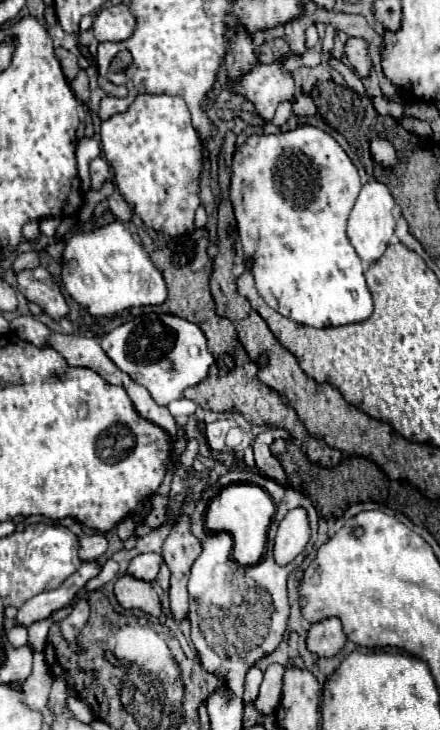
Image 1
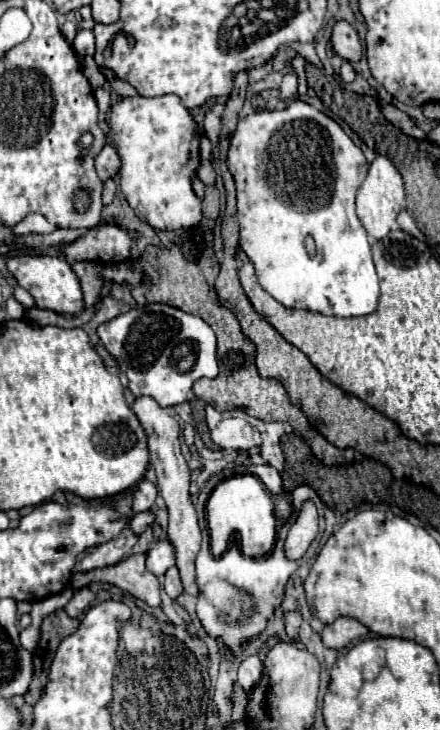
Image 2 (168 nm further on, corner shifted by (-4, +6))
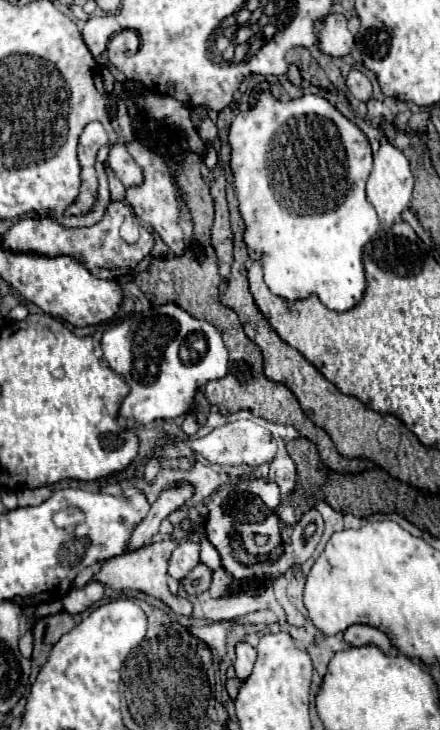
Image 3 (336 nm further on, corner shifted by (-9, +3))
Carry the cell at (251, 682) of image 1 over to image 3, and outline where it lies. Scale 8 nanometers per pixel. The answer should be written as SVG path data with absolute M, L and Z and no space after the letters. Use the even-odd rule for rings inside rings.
M248 642L236 646L236 662L234 662L234 668L236 668L236 676L238 676L240 682L244 682L252 674L256 656L258 656L256 654L256 648L252 648Z

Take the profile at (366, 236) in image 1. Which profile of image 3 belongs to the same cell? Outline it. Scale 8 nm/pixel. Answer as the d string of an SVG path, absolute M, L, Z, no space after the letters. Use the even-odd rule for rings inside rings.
M382 140L380 150L374 156L374 170L368 178L368 186L366 186L366 196L368 202L376 208L376 214L380 218L380 224L384 226L392 226L404 208L410 208L410 198L412 198L412 184L414 184L414 176L408 168L408 160L406 156L394 148L388 140Z

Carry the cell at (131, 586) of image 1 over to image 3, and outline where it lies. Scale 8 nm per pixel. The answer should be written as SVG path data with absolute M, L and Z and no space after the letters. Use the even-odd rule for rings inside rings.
M160 540L160 542L154 542L154 544L148 544L148 546L142 546L138 548L136 552L126 552L126 554L120 554L116 558L110 558L102 564L100 572L94 574L92 580L104 584L104 586L110 586L114 590L140 590L160 602L164 602L166 606L170 606L176 614L184 614L184 616L190 616L192 612L192 604L188 600L176 600L170 590L168 590L168 584L166 584L166 564L168 564L168 558L172 554L172 550L178 546L178 542L174 540Z

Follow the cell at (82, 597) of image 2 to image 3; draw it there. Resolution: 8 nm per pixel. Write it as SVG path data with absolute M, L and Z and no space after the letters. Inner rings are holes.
M90 582L82 588L82 592L84 592L84 596L88 598L90 604L96 604L104 596L104 586L100 582Z

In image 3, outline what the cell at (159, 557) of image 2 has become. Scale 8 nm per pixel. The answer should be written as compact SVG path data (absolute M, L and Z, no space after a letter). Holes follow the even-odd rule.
M182 542L176 546L168 560L168 574L176 580L182 580L194 566L198 566L198 548L196 542Z

